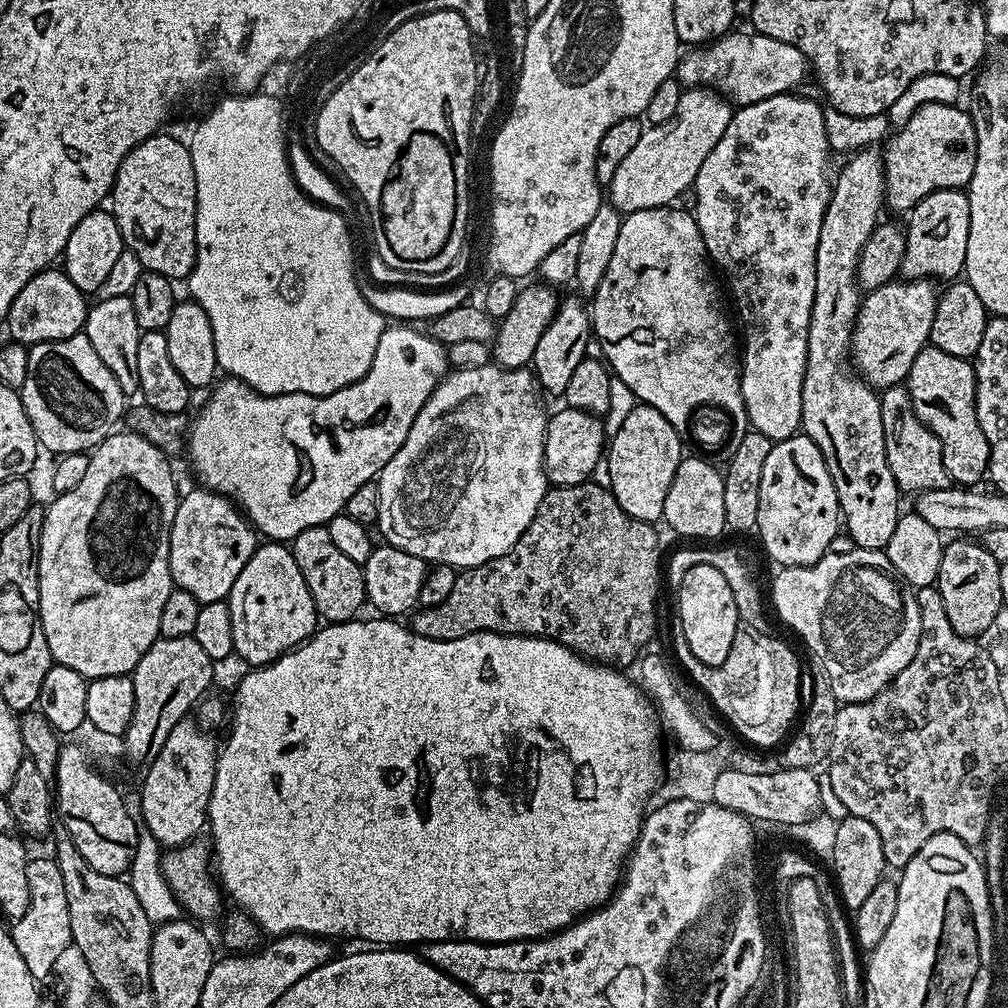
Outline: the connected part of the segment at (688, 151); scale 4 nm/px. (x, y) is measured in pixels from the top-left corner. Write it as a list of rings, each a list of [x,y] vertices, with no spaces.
[[[685,87],[674,116],[669,121],[645,127],[634,150],[630,150],[618,170],[614,170],[614,178],[606,186],[611,205],[621,214],[675,205],[679,201],[676,199],[695,185],[702,162],[706,162],[710,150],[718,146],[718,138],[726,134],[733,111],[733,105],[715,88]]]

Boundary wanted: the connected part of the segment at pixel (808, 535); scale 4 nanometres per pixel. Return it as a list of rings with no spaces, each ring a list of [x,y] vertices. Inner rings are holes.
[[[797,434],[777,440],[772,445],[766,463],[762,466],[762,486],[758,486],[758,522],[756,532],[764,543],[764,552],[780,568],[797,568],[818,562],[833,547],[836,531],[841,531],[842,517],[834,478],[822,458],[822,450],[810,437]]]

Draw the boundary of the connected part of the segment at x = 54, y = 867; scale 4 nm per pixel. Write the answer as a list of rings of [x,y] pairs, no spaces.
[[[51,855],[36,856],[29,859],[26,866],[26,882],[30,886],[30,906],[26,906],[26,914],[18,918],[10,928],[14,938],[14,946],[18,946],[18,954],[26,962],[30,974],[38,982],[53,975],[53,968],[62,950],[72,942],[69,907],[66,904],[65,883],[62,871]]]

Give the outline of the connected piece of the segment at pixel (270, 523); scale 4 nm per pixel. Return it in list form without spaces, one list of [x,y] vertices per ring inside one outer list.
[[[404,322],[385,327],[382,338],[378,338],[378,350],[374,350],[374,362],[370,362],[370,370],[358,382],[354,382],[342,390],[334,390],[334,394],[329,396],[315,396],[301,392],[267,396],[261,392],[255,392],[248,384],[243,384],[241,380],[224,378],[220,385],[217,383],[211,389],[211,392],[213,391],[212,397],[209,398],[204,413],[191,425],[186,441],[186,457],[188,456],[197,478],[200,479],[197,481],[212,492],[227,496],[248,517],[249,524],[256,529],[257,533],[269,541],[290,542],[298,534],[302,534],[302,530],[328,525],[334,517],[343,513],[346,502],[350,502],[350,497],[358,491],[358,486],[373,483],[379,477],[380,471],[386,466],[386,462],[390,462],[390,458],[394,458],[394,454],[398,454],[402,442],[406,442],[406,434],[410,434],[410,426],[414,426],[414,418],[418,418],[418,410],[422,410],[422,406],[426,406],[430,394],[434,394],[437,384],[450,371],[448,356],[444,353],[447,352],[445,345],[436,341],[427,331],[419,332],[416,328],[419,327],[409,326]]]

